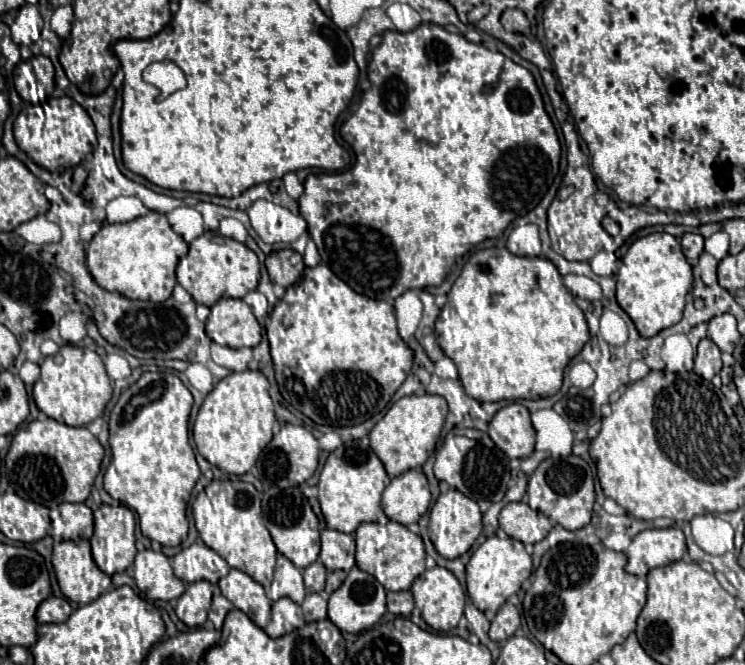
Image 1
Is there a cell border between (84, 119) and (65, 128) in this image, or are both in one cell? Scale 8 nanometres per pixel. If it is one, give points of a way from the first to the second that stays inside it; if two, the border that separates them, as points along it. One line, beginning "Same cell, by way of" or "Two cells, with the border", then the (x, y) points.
Same cell, by way of (72, 121)

